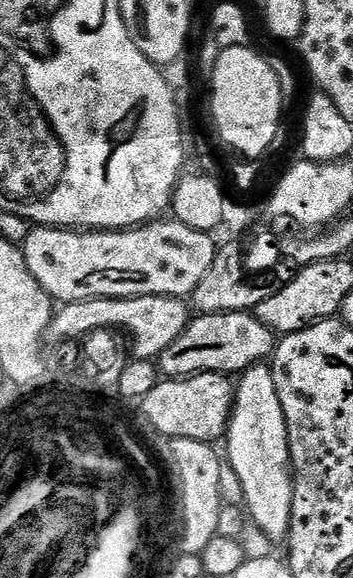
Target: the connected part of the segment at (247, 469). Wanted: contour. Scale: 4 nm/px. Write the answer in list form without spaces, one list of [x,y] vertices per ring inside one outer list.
[[[270,365],[250,366],[238,379],[226,442],[225,458],[241,480],[245,510],[250,521],[259,525],[272,542],[282,543],[291,526],[293,479],[285,412],[281,412],[281,400],[277,400],[277,388],[273,388]]]

